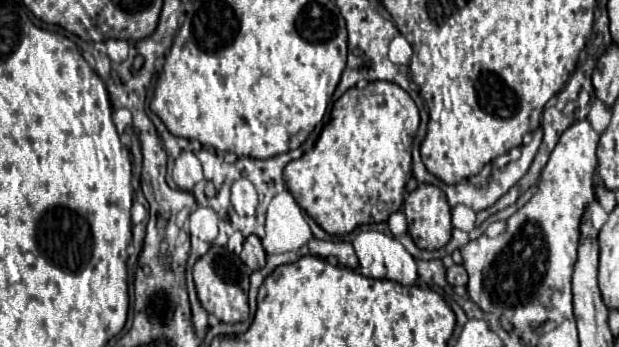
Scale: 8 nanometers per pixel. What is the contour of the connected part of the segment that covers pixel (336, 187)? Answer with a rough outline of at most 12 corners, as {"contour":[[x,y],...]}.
{"contour":[[394,82],[338,98],[288,190],[328,234],[402,208],[420,114]]}

